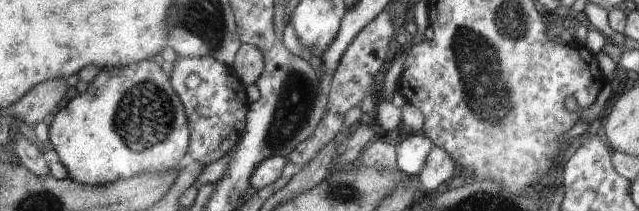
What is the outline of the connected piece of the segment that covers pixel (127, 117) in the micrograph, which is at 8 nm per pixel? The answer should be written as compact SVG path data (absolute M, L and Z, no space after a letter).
M151 59L132 62L125 68L103 68L89 83L85 93L66 102L51 124L50 146L58 160L69 168L71 177L84 185L107 185L137 175L166 171L186 156L189 142L187 117L180 95L171 86L161 65Z

